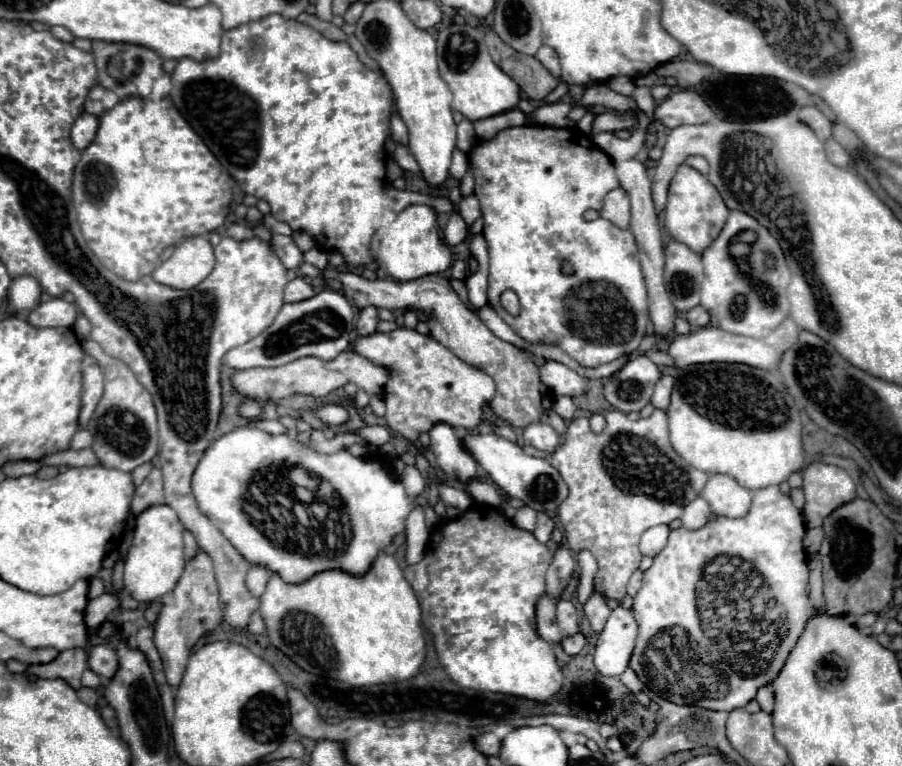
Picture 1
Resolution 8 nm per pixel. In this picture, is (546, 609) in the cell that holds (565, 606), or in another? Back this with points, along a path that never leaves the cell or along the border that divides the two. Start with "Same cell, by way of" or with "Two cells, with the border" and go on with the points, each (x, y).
Two cells, with the border (557, 601), (556, 620), (558, 626), (560, 627), (560, 632), (562, 633), (563, 637)

